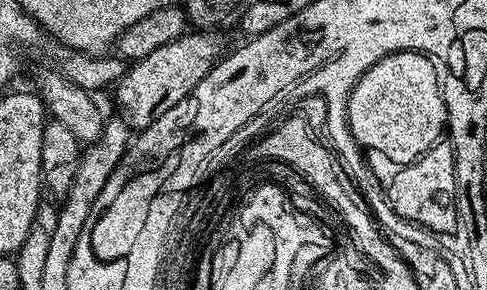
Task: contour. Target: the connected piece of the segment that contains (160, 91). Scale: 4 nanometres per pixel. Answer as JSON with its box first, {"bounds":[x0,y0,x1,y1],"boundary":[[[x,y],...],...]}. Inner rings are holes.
{"bounds":[115,29,222,129],"boundary":[[[201,29],[192,35],[180,35],[175,41],[147,53],[147,57],[136,60],[115,85],[120,114],[130,128],[144,129],[152,125],[167,109],[175,109],[183,97],[187,97],[205,80],[210,69],[222,58],[221,39],[213,29]]]}

